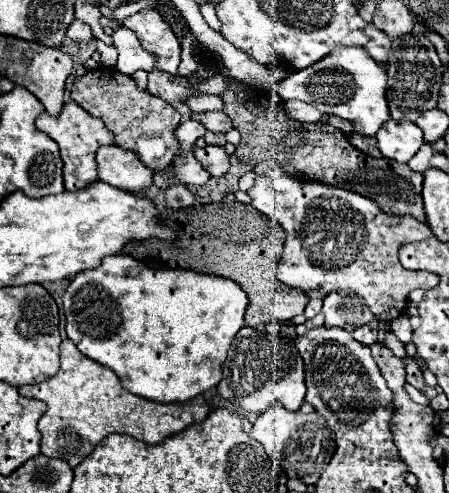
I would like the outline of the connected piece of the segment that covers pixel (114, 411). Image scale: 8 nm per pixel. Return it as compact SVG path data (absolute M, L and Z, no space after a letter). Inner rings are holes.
M71 340L61 342L59 372L41 384L21 386L19 394L25 398L39 398L47 404L47 412L37 424L41 432L41 452L49 458L67 460L71 468L83 462L107 434L121 432L147 444L159 444L171 434L201 422L209 414L203 396L195 396L183 404L157 404L129 394L111 368L101 366L99 362L95 364L91 358L83 356Z

